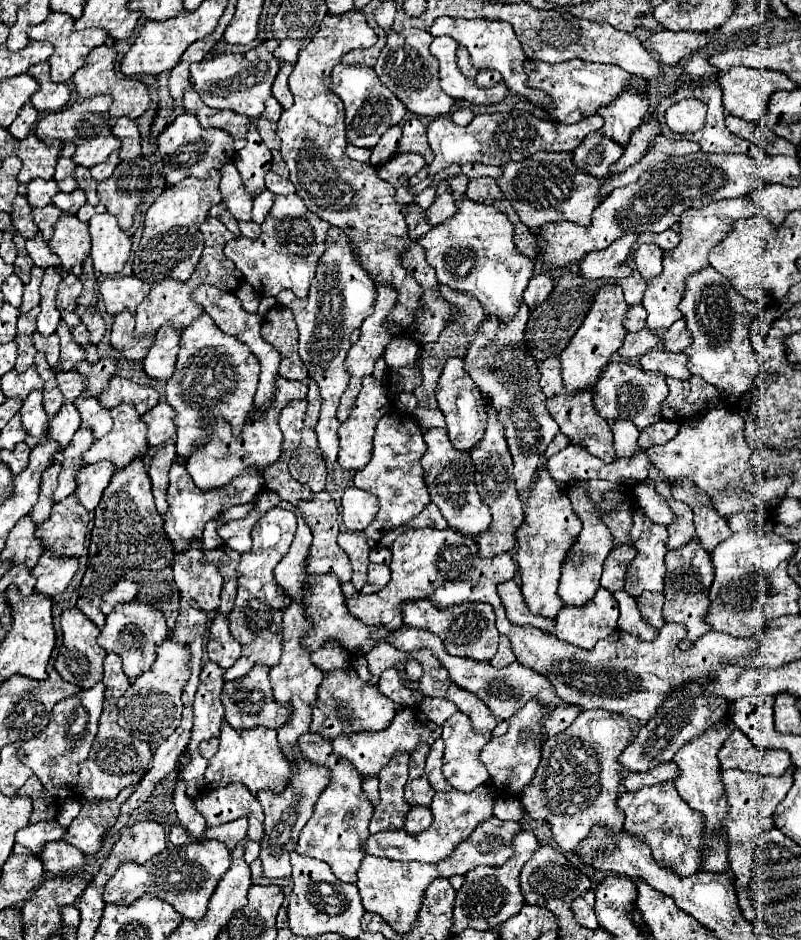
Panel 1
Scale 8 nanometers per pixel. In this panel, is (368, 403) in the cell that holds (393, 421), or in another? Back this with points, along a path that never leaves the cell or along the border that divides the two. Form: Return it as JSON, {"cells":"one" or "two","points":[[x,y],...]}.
{"cells":"two","points":[[357,471],[364,468],[370,461],[376,426],[378,426],[382,416],[385,416],[386,412],[389,412],[392,408]]}

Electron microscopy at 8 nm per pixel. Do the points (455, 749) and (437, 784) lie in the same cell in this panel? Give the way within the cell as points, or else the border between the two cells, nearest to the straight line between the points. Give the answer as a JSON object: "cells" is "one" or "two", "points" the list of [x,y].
{"cells":"two","points":[[441,737],[444,739],[445,744],[442,772],[445,776],[445,779],[448,780],[448,782],[451,784],[451,789]]}

